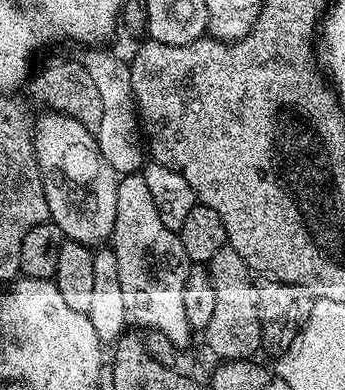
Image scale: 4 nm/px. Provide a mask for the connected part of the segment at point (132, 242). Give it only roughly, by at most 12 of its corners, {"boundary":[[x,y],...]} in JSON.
{"boundary":[[140,172],[118,180],[111,248],[128,320],[184,347],[191,262]]}

